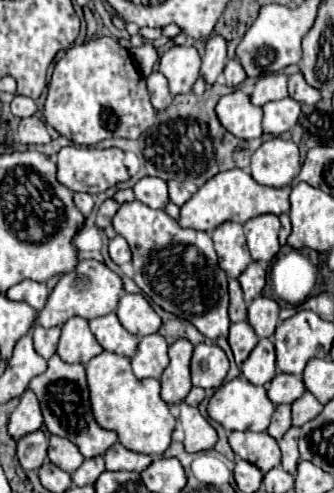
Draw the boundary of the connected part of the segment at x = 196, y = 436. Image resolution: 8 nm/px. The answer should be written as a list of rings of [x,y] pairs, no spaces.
[[[186,402],[178,404],[178,424],[184,430],[184,450],[186,452],[202,452],[214,448],[218,434],[210,426],[210,422],[200,414],[198,408],[188,406]]]

